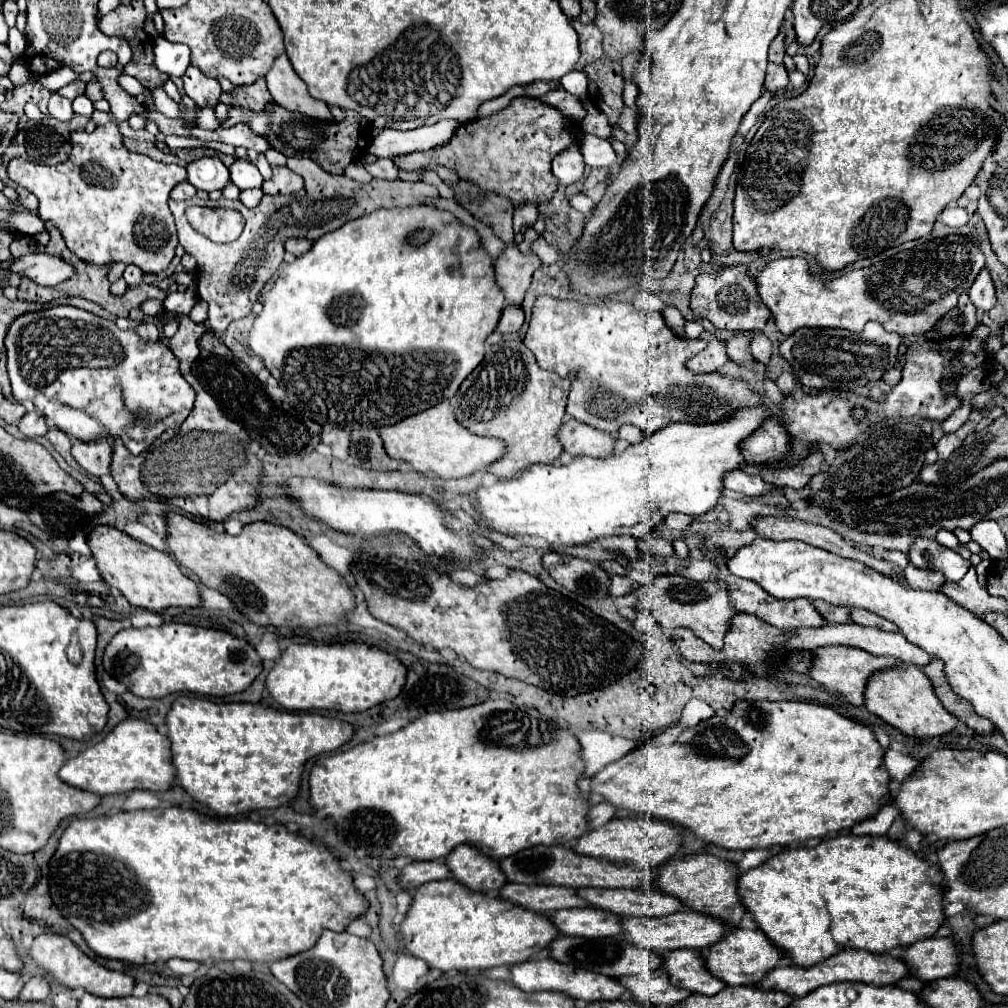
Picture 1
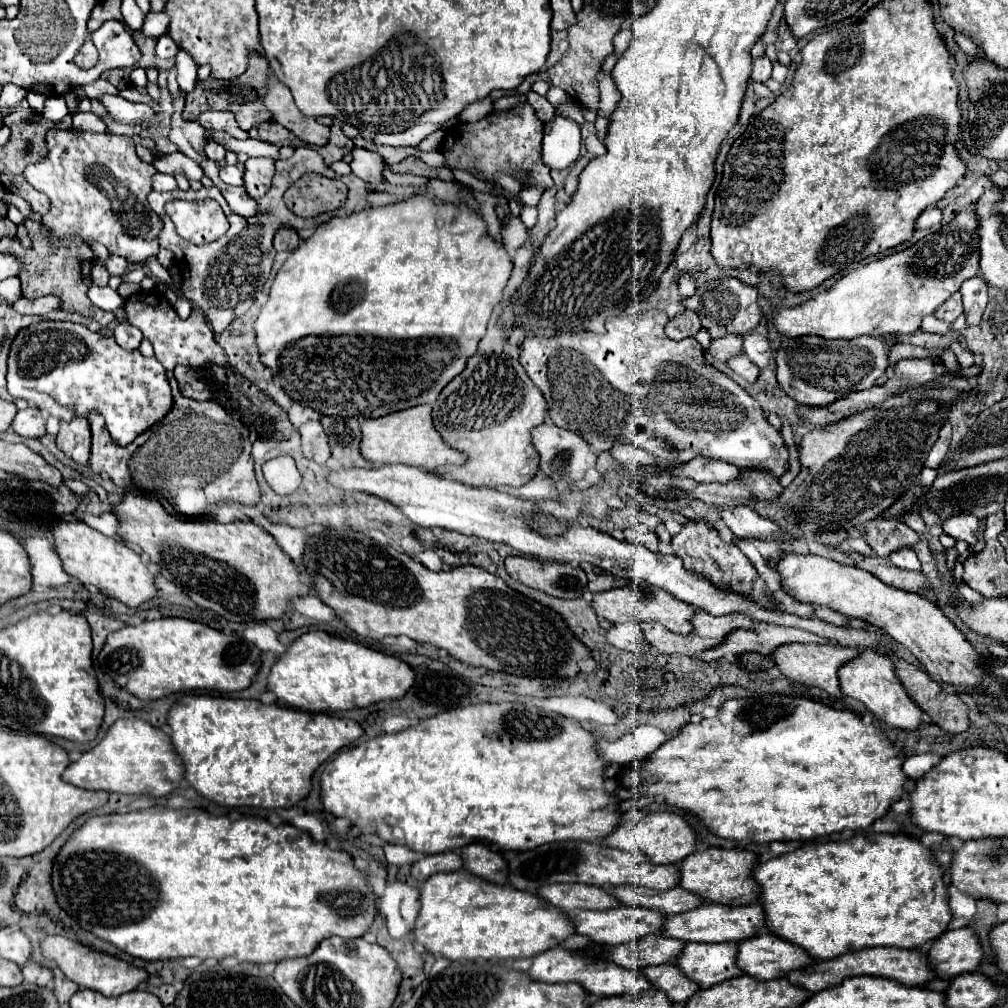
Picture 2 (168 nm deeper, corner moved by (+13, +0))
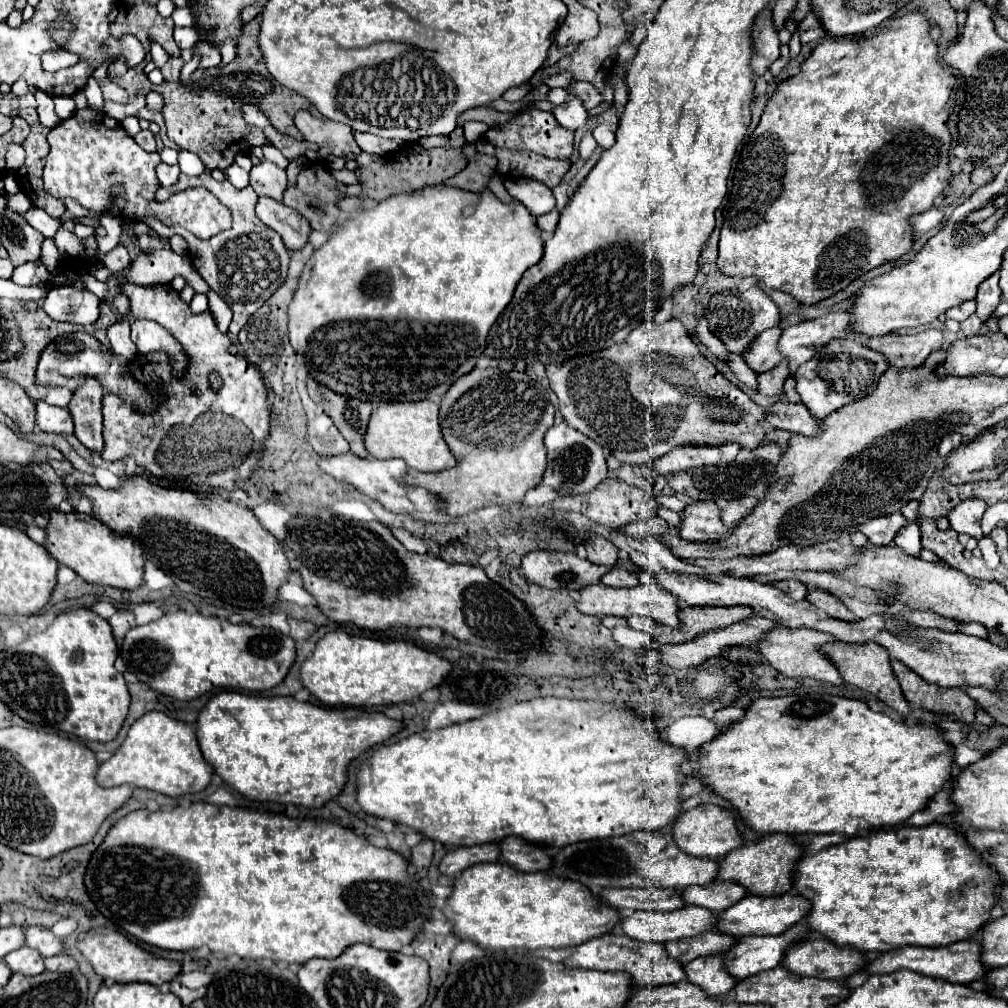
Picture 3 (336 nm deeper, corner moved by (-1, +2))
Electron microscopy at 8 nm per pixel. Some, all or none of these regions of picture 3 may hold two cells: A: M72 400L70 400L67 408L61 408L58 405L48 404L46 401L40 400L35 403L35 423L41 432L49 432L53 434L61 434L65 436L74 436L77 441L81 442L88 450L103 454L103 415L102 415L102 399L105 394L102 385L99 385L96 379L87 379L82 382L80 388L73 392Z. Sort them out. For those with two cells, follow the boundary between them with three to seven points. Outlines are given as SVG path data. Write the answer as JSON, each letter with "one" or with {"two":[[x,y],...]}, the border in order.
{"A":{"two":[[67,408],[72,420],[73,435]]}}

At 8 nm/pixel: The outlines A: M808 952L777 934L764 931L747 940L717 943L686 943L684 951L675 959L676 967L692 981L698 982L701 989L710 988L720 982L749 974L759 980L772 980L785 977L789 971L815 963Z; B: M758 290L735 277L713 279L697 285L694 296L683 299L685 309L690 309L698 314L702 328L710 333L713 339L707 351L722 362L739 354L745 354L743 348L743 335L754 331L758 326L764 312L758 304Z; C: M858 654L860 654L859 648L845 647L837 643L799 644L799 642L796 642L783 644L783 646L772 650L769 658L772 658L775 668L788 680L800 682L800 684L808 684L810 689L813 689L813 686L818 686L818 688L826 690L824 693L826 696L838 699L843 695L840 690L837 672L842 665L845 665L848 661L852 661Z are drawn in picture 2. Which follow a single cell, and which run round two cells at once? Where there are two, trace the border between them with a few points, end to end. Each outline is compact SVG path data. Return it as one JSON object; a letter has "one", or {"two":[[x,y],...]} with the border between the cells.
{"A":{"two":[[739,942],[736,964],[743,972]]},"B":{"two":[[742,335],[728,334],[713,340]]},"C":"one"}

